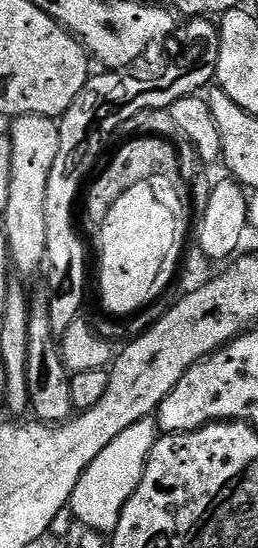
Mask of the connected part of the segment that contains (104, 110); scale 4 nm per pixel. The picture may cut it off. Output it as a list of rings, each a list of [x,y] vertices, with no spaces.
[[[203,17],[191,18],[184,23],[186,26],[181,30],[181,42],[185,47],[181,50],[181,58],[175,59],[158,78],[128,78],[130,75],[125,72],[94,73],[88,84],[79,92],[79,96],[75,96],[71,108],[67,108],[67,112],[59,119],[59,156],[55,156],[55,164],[51,164],[51,176],[47,176],[47,197],[43,200],[43,216],[47,220],[47,252],[43,270],[44,273],[49,273],[47,301],[54,335],[63,336],[67,328],[71,328],[71,324],[82,317],[81,305],[85,302],[85,246],[73,227],[73,205],[76,202],[78,205],[79,195],[82,193],[81,181],[85,178],[85,161],[100,148],[101,141],[108,134],[120,131],[125,122],[131,120],[131,116],[139,116],[139,112],[144,110],[168,110],[171,104],[175,104],[175,100],[183,100],[183,96],[204,91],[216,79],[221,36],[218,27],[209,22],[212,21],[208,17]]]

